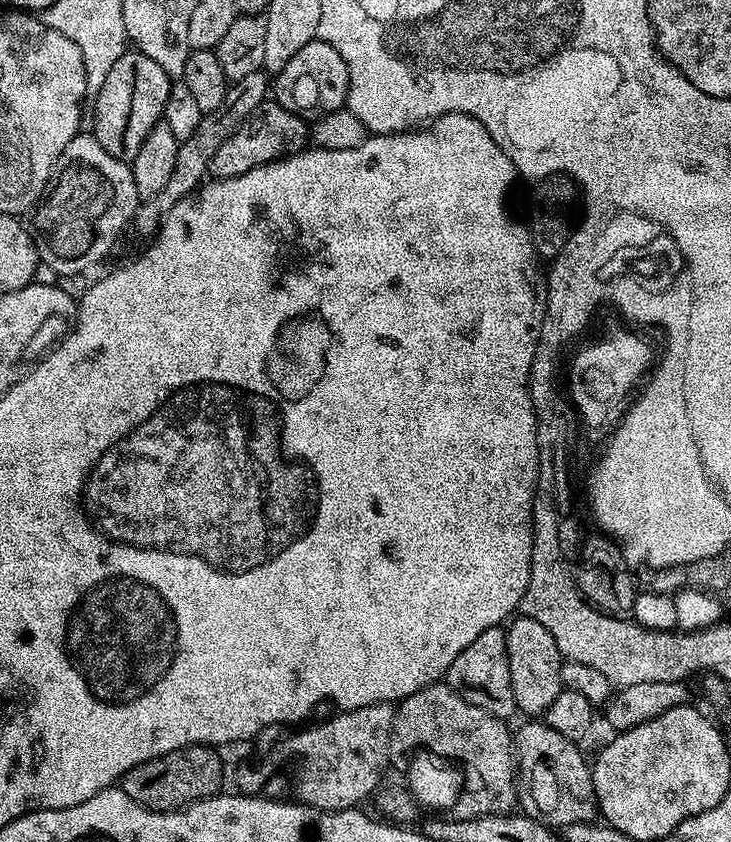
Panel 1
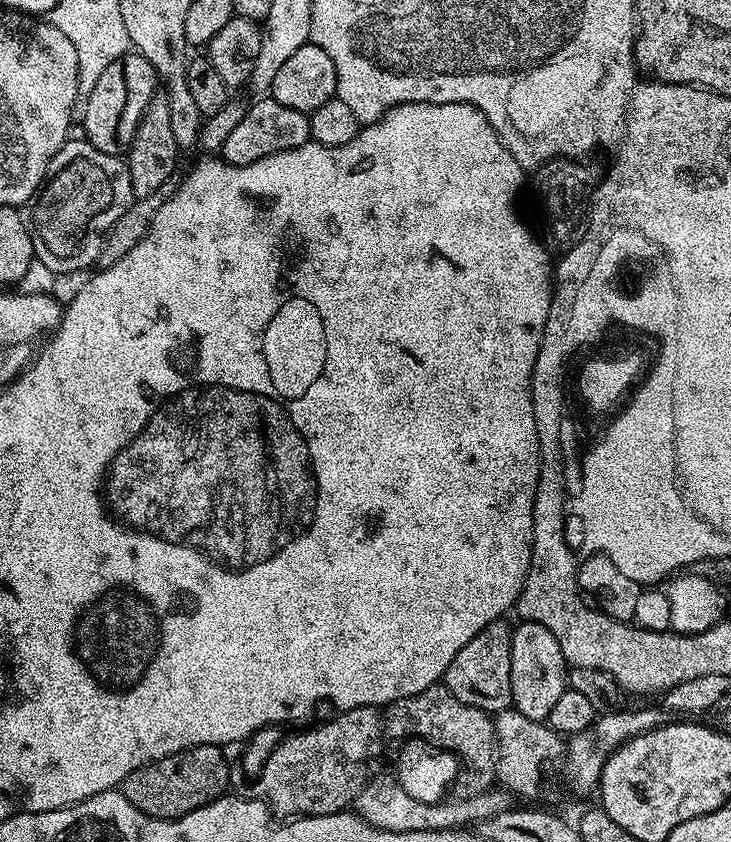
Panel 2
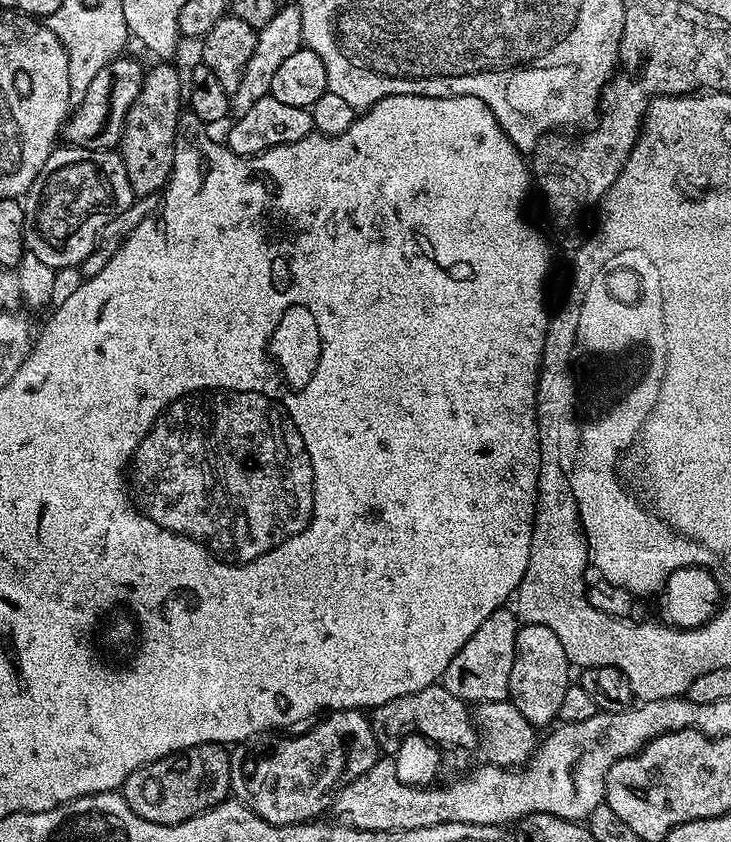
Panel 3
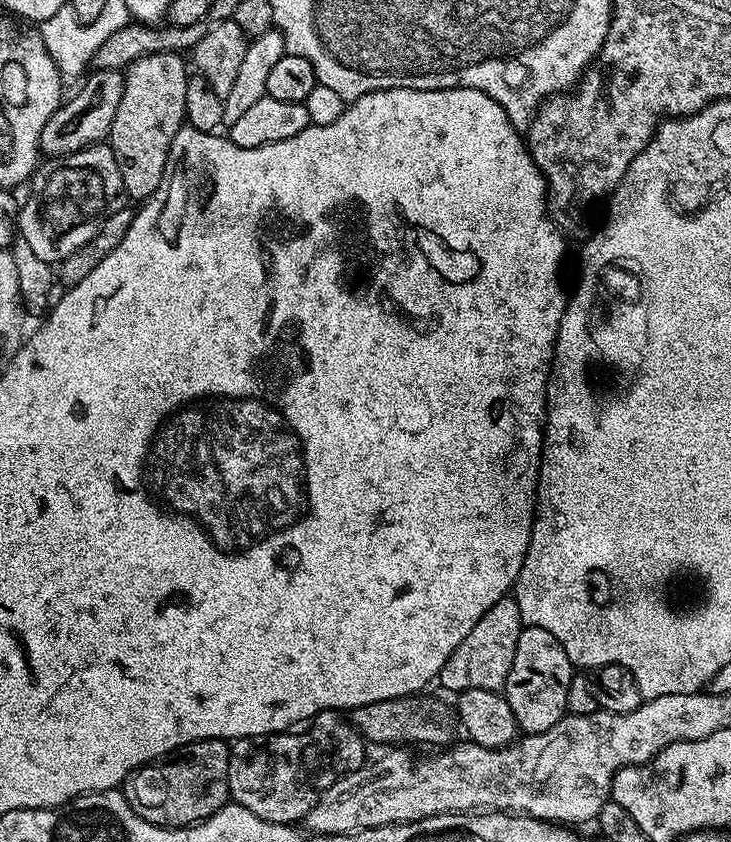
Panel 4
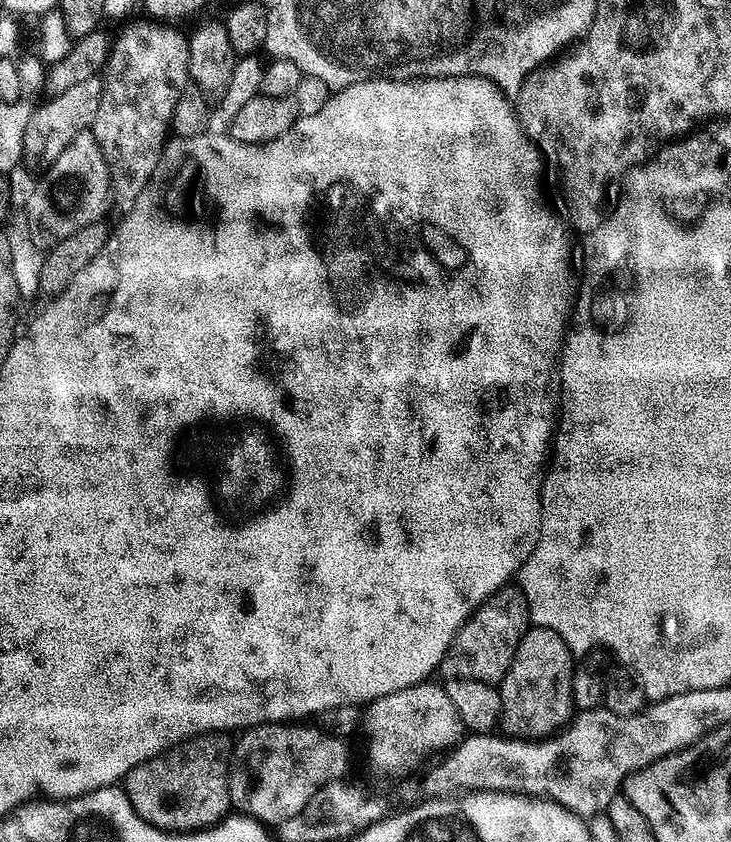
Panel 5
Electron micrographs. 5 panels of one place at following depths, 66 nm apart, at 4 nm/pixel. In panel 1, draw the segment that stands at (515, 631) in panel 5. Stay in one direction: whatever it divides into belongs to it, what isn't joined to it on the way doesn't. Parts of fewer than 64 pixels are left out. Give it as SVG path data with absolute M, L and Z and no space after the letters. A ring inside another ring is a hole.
M503 627L482 630L454 662L450 662L446 683L466 702L494 714L503 721L509 719L508 716L517 715L518 709L514 702L514 690L510 682L510 662L506 654L507 631Z

